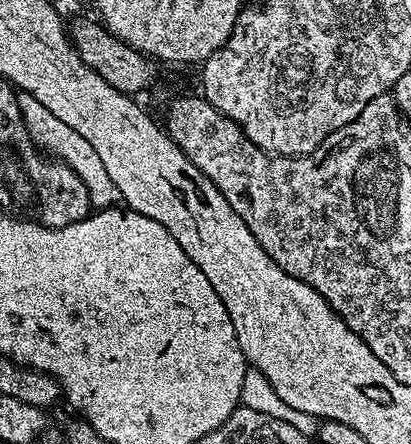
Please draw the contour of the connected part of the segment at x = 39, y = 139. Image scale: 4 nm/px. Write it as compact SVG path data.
M21 91L17 96L21 116L24 117L25 127L34 143L37 144L39 150L61 160L72 168L88 189L91 206L96 209L105 209L119 204L121 202L119 190L113 184L108 169L105 169L104 164L101 163L101 158L97 156L96 149L80 133L76 133L76 129L69 128L64 121L60 120L60 117L55 117L50 109L36 100L34 94Z

